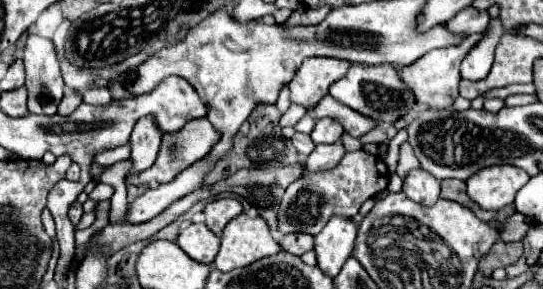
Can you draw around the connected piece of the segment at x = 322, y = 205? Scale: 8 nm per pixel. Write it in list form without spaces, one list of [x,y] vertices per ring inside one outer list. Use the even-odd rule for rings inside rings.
[[[363,149],[347,153],[337,167],[305,175],[285,189],[283,201],[277,211],[277,223],[279,223],[277,229],[281,233],[317,235],[331,215],[355,217],[361,205],[373,195],[385,191],[387,185],[389,185],[389,171],[379,155],[369,155]]]

